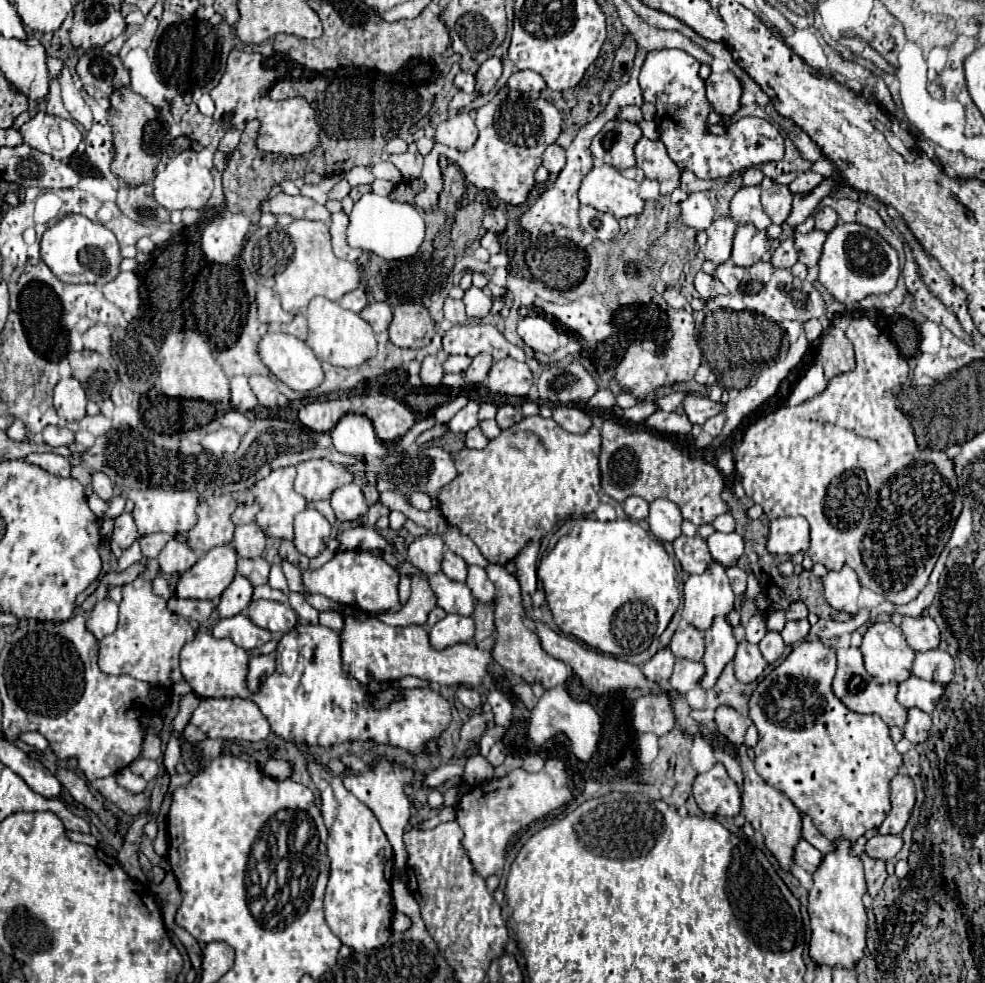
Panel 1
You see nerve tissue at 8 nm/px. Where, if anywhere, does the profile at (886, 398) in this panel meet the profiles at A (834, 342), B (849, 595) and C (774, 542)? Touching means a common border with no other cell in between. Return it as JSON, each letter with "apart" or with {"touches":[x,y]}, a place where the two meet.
{"A":{"touches":[853,352]},"B":{"touches":[852,569]},"C":{"touches":[802,517]}}

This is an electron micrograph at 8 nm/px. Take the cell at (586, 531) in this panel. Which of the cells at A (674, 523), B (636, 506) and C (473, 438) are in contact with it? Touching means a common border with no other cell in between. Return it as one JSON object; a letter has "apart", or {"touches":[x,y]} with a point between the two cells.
{"A":{"touches":[654,534]},"B":{"touches":[635,520]},"C":"apart"}

